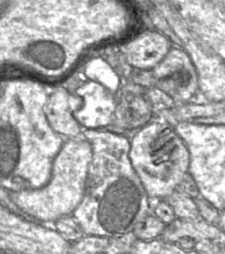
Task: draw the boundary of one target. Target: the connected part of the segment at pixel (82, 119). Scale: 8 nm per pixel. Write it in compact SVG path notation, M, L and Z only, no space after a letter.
M89 80L74 91L81 99L81 106L72 111L82 128L103 128L112 123L112 115L116 108L116 96L96 81Z

